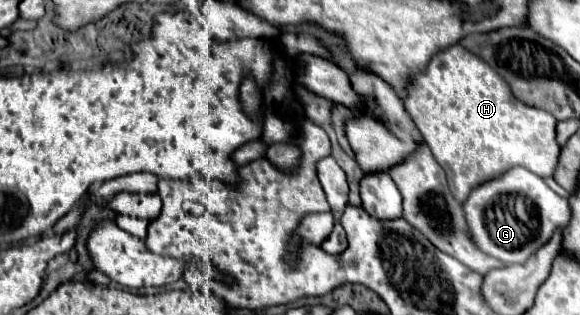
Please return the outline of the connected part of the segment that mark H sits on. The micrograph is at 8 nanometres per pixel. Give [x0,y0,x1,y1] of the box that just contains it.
[405,44,559,204]

